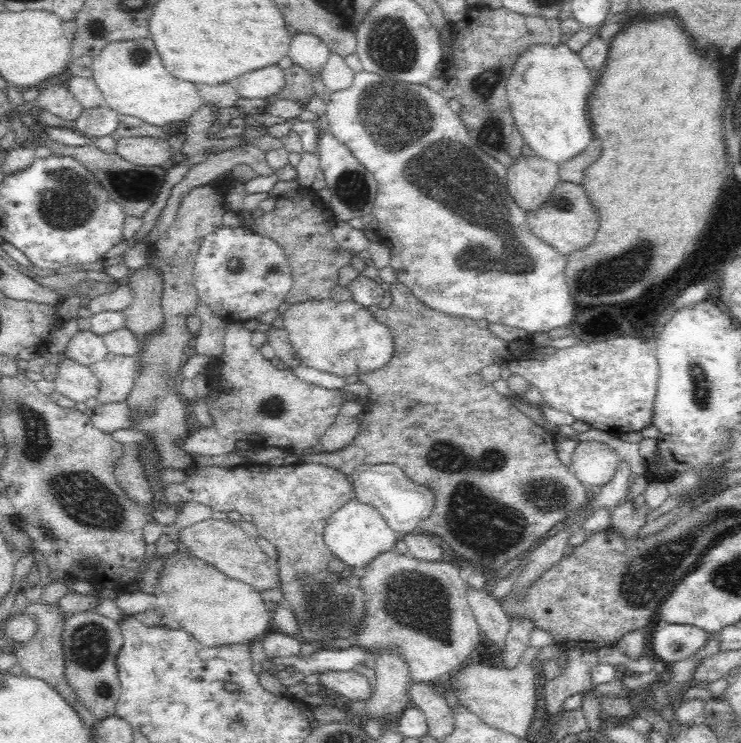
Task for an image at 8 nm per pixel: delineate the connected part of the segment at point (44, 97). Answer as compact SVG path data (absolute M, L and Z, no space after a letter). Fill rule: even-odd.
M66 80L64 82L44 82L44 92L36 98L36 104L40 110L46 110L62 120L68 120L68 122L76 122L76 118L84 112L74 96L68 92L68 86L66 86Z

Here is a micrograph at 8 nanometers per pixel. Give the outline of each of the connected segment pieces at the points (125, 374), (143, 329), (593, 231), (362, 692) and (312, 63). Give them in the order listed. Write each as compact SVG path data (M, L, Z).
M108 354L104 360L90 364L90 370L100 380L100 404L124 402L134 388L134 378L138 374L138 358Z
M142 266L130 272L130 276L126 278L126 286L130 286L134 294L132 304L122 310L126 314L126 328L134 332L142 348L144 338L164 324L164 314L160 308L160 296L164 294L162 278L152 268Z
M560 182L554 188L546 206L538 208L538 212L528 212L526 216L534 236L544 244L548 244L550 248L556 248L556 252L560 252L562 256L570 256L572 252L588 248L596 240L602 220L596 208L592 206L588 194L584 192L584 188L574 182Z
M318 672L318 680L326 692L342 694L348 700L364 700L374 694L374 686L358 672Z
M298 32L292 40L290 40L290 54L294 64L310 70L310 72L320 72L324 68L324 64L328 62L330 56L330 48L314 34L306 34L306 32Z

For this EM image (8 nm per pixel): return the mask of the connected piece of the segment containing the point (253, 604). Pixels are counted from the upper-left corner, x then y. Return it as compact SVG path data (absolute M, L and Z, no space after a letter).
M182 542L178 544L178 552L172 554L164 564L158 586L168 596L166 610L172 614L172 618L182 626L182 630L190 632L190 636L194 636L206 648L252 644L254 640L260 640L268 634L268 624L272 624L274 618L272 612L266 610L262 596L252 586L228 578L212 564L192 556Z

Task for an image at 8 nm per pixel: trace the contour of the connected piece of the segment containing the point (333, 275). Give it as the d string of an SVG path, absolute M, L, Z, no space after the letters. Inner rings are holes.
M316 186L312 188L300 188L296 196L292 198L280 198L276 202L276 210L266 212L262 218L254 218L252 230L254 234L272 238L286 254L288 264L292 268L292 290L286 298L286 302L300 304L300 302L312 302L312 300L330 300L332 288L338 286L338 272L344 266L350 266L352 252L342 250L334 242L332 228L336 226L334 214L328 210L324 202L316 196Z

